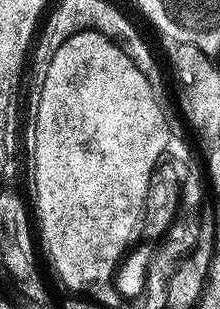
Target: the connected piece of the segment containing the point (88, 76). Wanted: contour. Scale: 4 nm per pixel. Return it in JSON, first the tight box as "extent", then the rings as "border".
{"extent":[33,31,168,284],"border":[[[88,31],[72,35],[70,39],[63,43],[54,54],[49,64],[45,65],[42,76],[42,89],[37,93],[41,103],[36,107],[42,114],[42,120],[38,122],[38,145],[36,145],[36,166],[33,168],[34,177],[34,200],[38,203],[38,216],[36,212],[36,228],[40,233],[40,244],[46,247],[46,252],[50,255],[50,260],[54,263],[54,268],[58,271],[58,276],[66,284],[98,284],[102,276],[111,275],[112,270],[122,263],[124,253],[127,251],[130,239],[134,232],[139,231],[140,221],[145,206],[145,196],[148,194],[149,178],[159,167],[160,161],[166,152],[168,139],[168,123],[160,112],[160,106],[152,96],[152,88],[148,84],[148,79],[144,78],[140,70],[131,62],[125,51],[115,46],[104,35],[98,32]]]}

